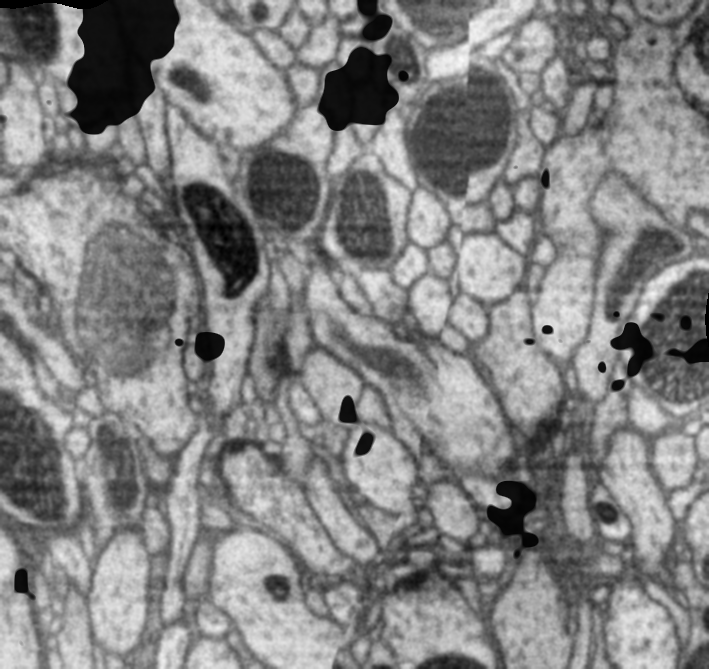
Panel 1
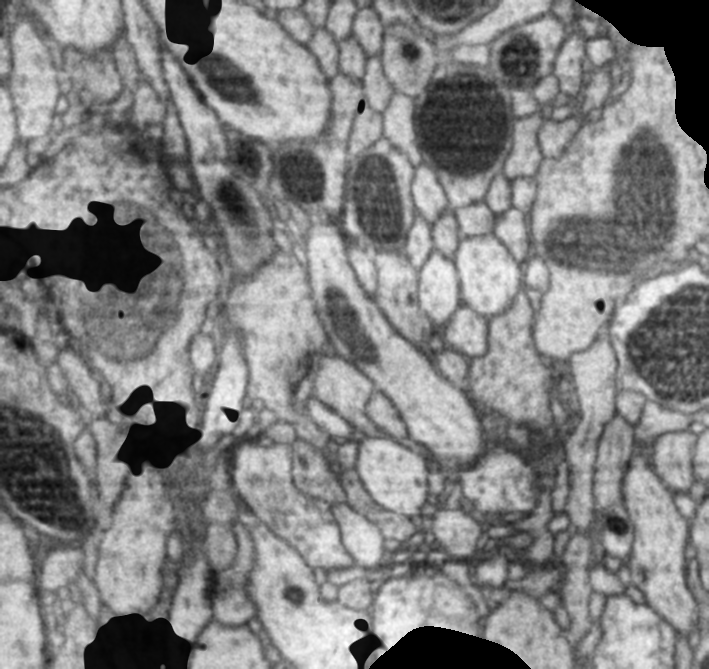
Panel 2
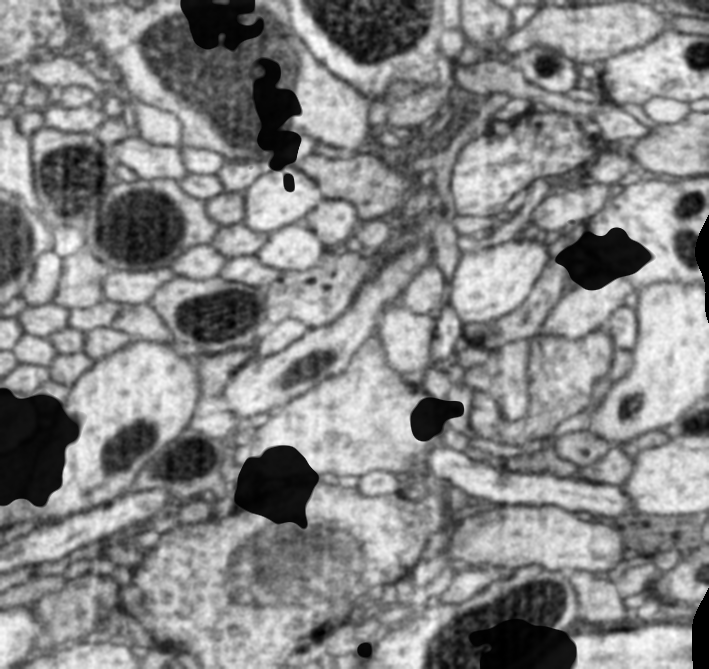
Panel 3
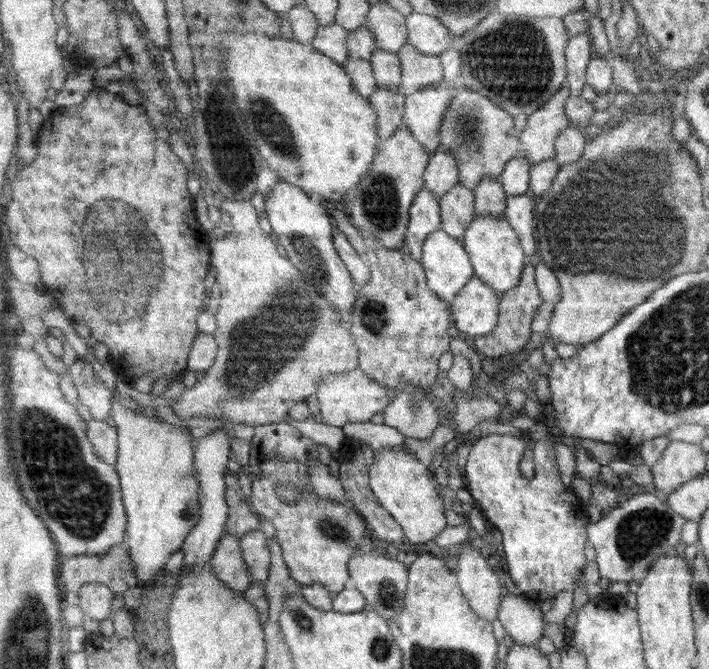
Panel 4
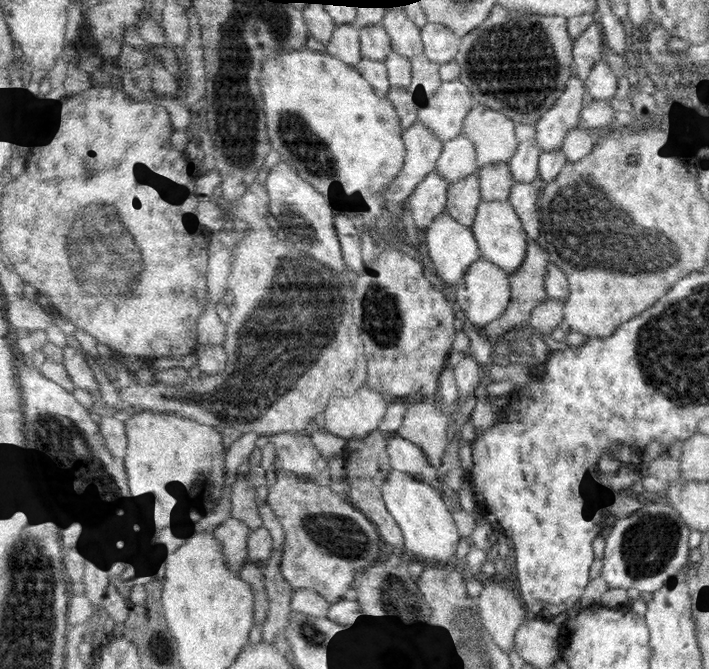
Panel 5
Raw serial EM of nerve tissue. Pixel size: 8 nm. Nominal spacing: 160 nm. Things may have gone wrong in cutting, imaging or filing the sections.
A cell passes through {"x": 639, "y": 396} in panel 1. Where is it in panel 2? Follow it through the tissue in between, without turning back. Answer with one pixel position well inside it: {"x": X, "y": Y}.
{"x": 657, "y": 420}

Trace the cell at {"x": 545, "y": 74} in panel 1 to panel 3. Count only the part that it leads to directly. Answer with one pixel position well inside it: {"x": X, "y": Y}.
{"x": 86, "y": 118}

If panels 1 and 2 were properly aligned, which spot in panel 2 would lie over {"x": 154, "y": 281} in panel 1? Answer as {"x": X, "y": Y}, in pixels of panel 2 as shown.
{"x": 165, "y": 268}

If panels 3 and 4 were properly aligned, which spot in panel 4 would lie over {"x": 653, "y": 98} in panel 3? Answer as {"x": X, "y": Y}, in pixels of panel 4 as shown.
{"x": 592, "y": 650}

